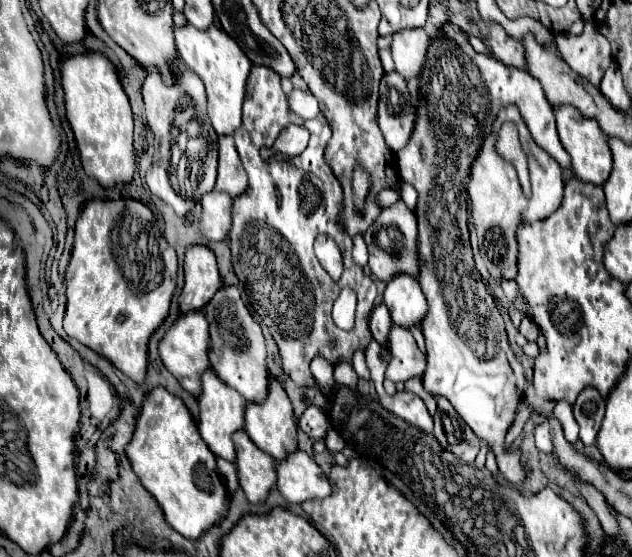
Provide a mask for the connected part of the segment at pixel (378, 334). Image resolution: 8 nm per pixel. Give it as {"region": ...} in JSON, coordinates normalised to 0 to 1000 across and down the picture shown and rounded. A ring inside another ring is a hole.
{"region":[[[609,546],[597,549],[590,560],[587,560],[587,571],[584,571],[584,592],[590,600],[590,607],[600,614],[600,618],[612,618],[612,600],[616,600],[616,589],[619,589],[619,567],[616,567],[616,557],[609,553]]]}

